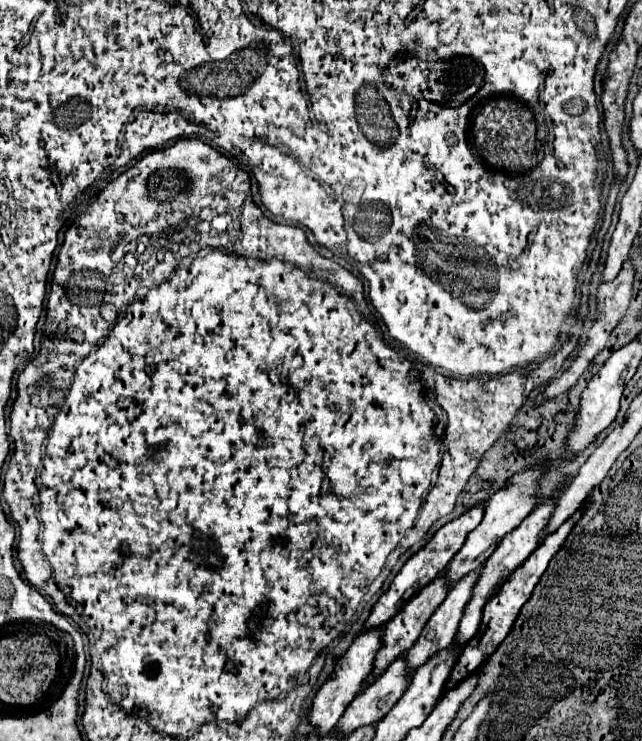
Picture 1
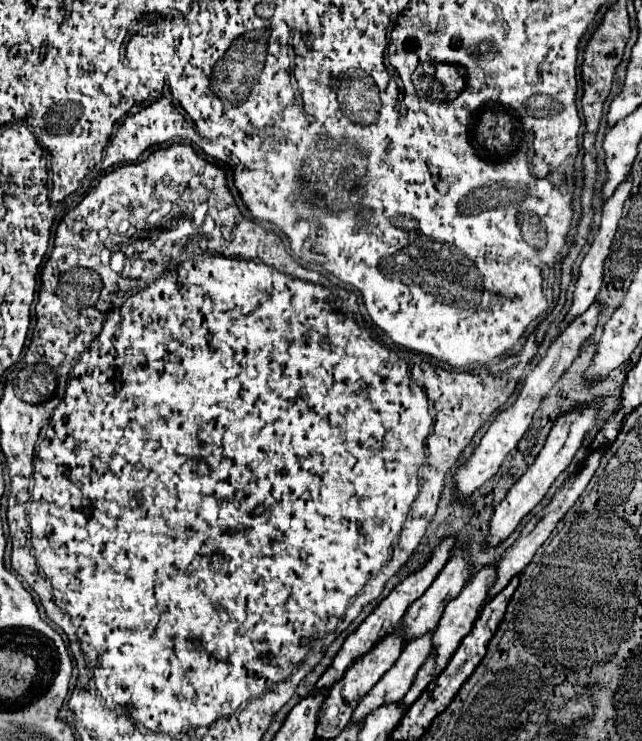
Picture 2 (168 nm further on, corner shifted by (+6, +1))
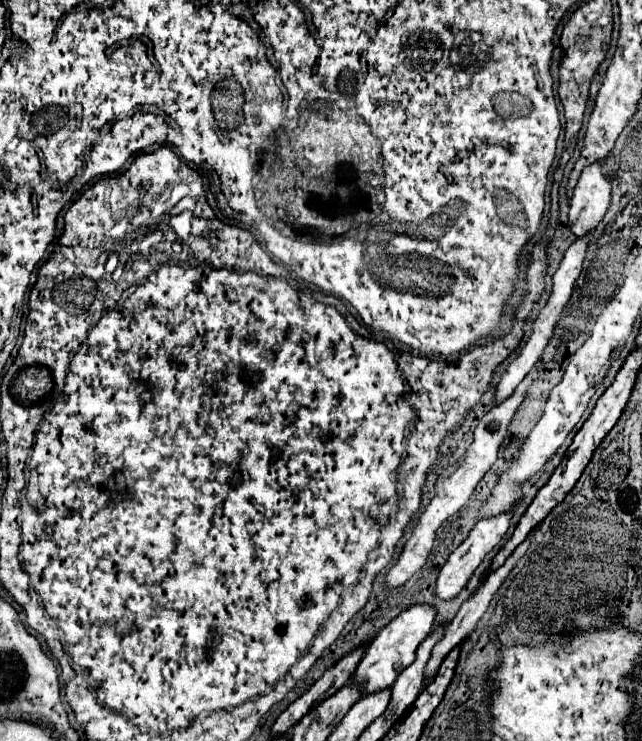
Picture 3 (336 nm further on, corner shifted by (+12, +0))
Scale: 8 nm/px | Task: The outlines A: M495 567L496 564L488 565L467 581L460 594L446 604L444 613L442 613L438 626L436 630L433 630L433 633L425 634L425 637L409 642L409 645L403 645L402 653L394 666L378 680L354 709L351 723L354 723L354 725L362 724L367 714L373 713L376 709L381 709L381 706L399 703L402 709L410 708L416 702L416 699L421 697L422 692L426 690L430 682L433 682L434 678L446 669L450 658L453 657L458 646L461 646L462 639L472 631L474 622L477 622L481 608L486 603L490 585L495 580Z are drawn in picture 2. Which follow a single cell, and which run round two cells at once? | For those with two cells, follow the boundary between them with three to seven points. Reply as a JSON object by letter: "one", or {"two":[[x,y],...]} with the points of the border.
{"A":{"two":[[431,633],[429,654],[418,667],[409,688],[399,702]]}}

